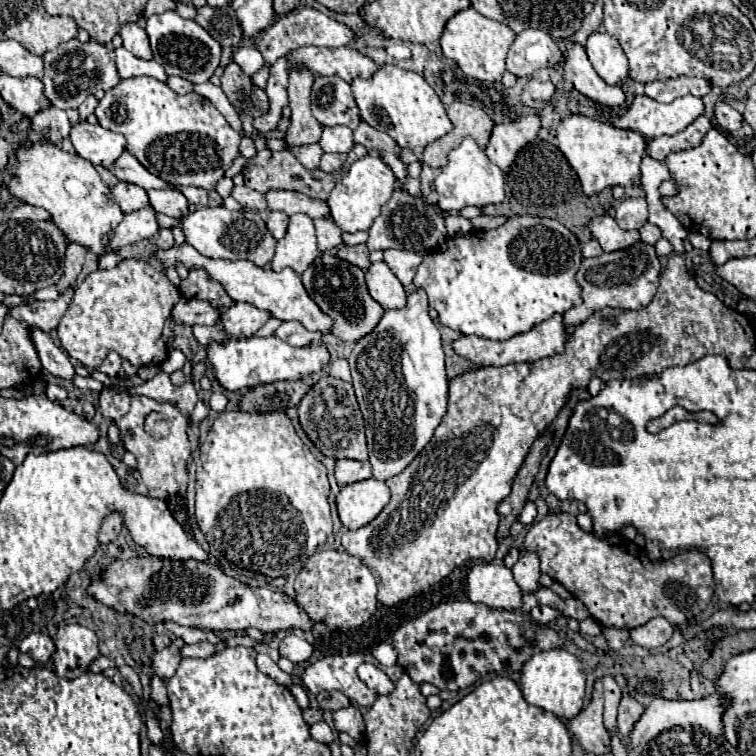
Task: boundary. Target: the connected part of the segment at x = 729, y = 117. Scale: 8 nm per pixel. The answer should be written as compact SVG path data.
M718 102L718 104L716 104L714 116L716 116L720 128L724 128L724 130L728 130L728 132L740 130L740 128L742 128L742 122L744 122L742 114L736 112L736 110L734 110L730 104L726 104L726 102Z

